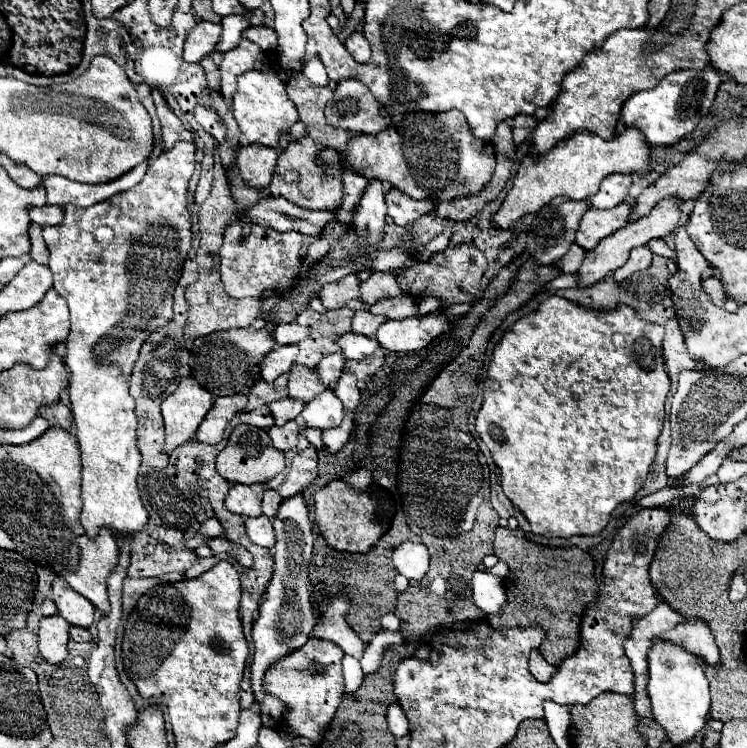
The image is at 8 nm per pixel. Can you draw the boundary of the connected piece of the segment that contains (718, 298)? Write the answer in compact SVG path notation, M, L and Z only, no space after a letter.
M707 278L707 280L701 282L701 286L703 286L703 292L709 296L709 300L715 302L715 306L723 306L725 304L727 296L725 296L723 286L721 286L721 282L717 278Z

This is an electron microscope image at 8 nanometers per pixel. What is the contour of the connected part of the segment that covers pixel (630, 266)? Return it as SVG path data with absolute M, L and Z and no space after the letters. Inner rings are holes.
M637 246L635 250L631 250L631 254L629 254L629 260L619 268L619 270L615 270L613 272L613 280L617 282L617 284L621 284L623 280L627 280L633 272L639 272L639 270L645 270L645 268L649 268L651 266L651 250L647 248L647 246Z

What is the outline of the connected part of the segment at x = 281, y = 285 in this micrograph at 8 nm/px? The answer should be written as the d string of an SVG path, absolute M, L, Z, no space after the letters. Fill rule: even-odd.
M243 214L227 224L223 246L219 250L221 258L221 282L231 298L273 298L283 296L295 284L299 276L299 258L303 256L305 236L299 232L275 232L263 228L255 222L243 222Z

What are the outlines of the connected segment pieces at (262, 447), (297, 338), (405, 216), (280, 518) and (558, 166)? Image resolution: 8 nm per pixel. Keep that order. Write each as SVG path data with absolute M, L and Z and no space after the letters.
M241 424L233 430L229 436L229 442L225 450L217 456L217 472L227 480L227 482L239 482L239 484L257 484L257 482L267 482L275 478L279 472L285 470L285 458L283 452L275 450L271 446L271 438L265 430Z
M297 322L293 324L279 324L275 328L275 340L277 344L297 344L309 336L309 328L299 326Z
M391 188L385 194L387 202L387 214L393 218L397 226L409 226L413 220L417 220L423 214L429 214L435 204L431 200L411 200L407 194Z
M295 494L295 498L287 498L281 502L277 518L273 520L277 544L275 544L275 572L265 588L265 594L261 598L259 606L259 618L253 622L253 644L255 654L251 662L251 688L253 696L259 704L261 712L261 724L267 728L275 728L281 724L283 714L287 712L287 706L275 698L273 694L267 694L263 688L263 676L265 670L269 670L277 658L291 654L299 650L309 640L309 632L315 626L315 612L309 600L309 562L311 562L311 550L313 550L313 532L309 522L309 508L303 500L303 494Z
M627 128L621 136L613 136L611 140L603 140L589 130L579 130L557 142L553 150L541 156L537 162L531 156L525 156L515 178L513 186L507 192L501 208L493 214L491 222L507 230L513 222L517 222L525 214L533 214L545 204L549 204L555 196L565 196L571 200L587 200L599 190L599 184L605 176L623 172L623 174L647 174L649 172L649 146L639 130Z

